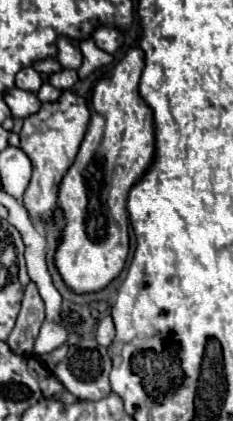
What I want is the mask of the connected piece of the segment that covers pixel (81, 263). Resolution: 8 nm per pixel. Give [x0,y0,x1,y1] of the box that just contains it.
[54,47,154,295]

